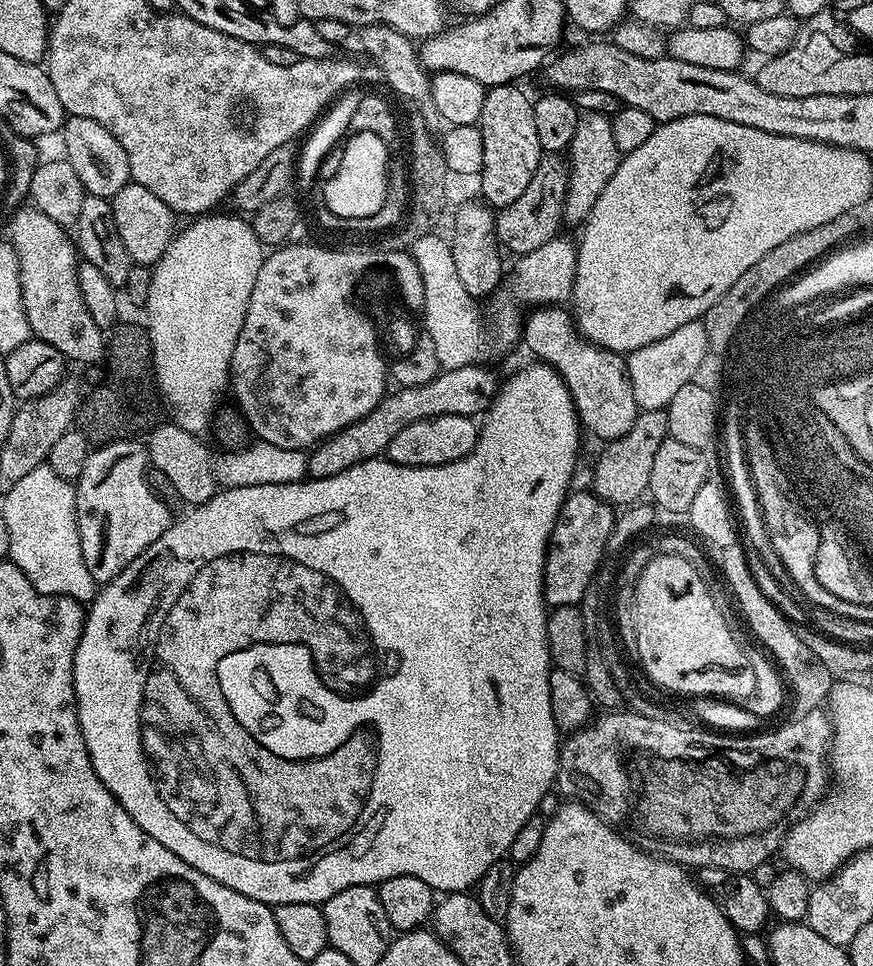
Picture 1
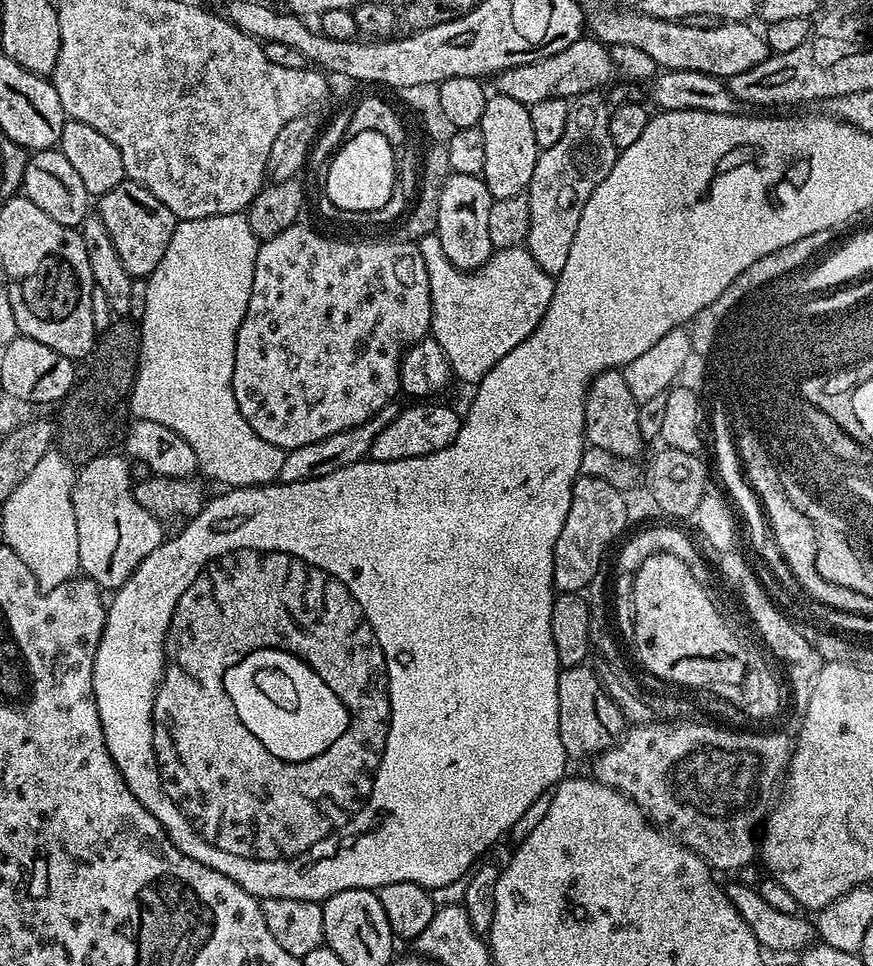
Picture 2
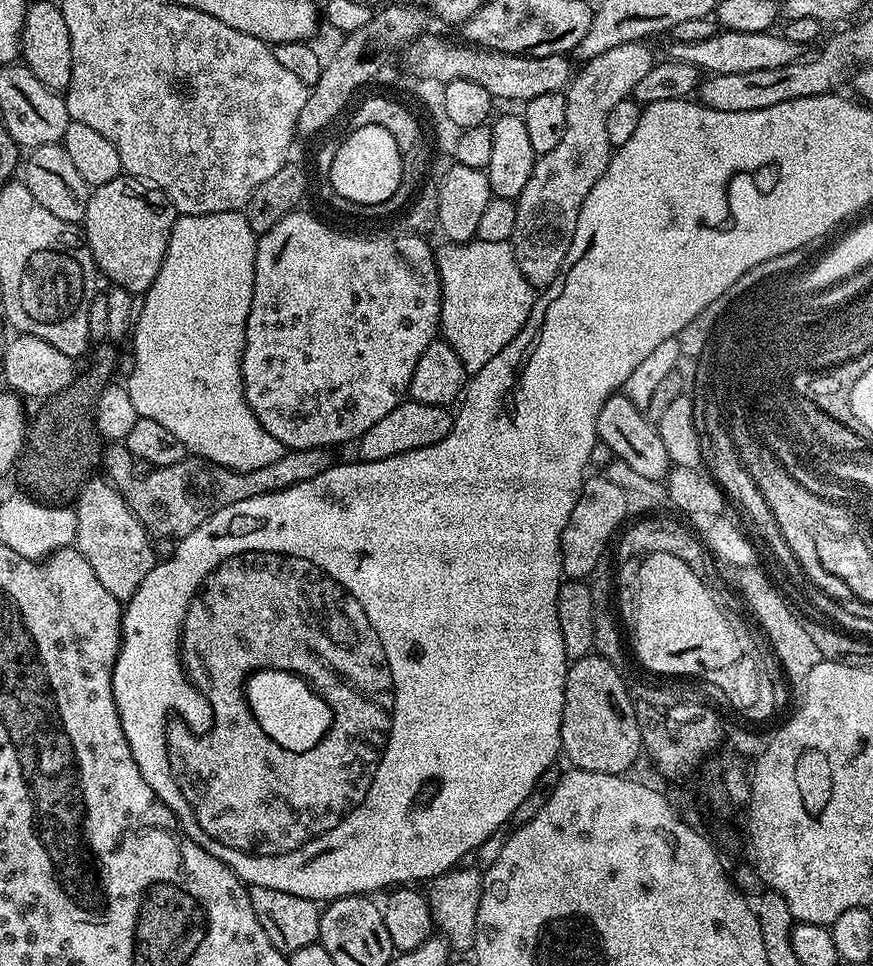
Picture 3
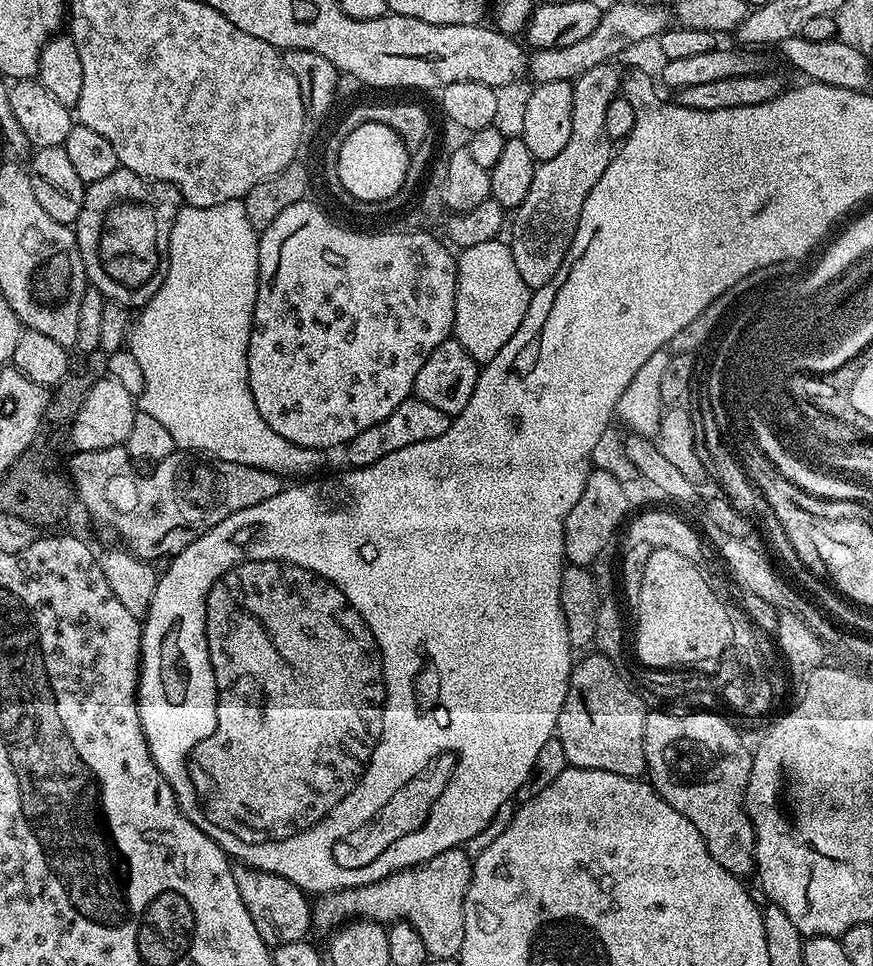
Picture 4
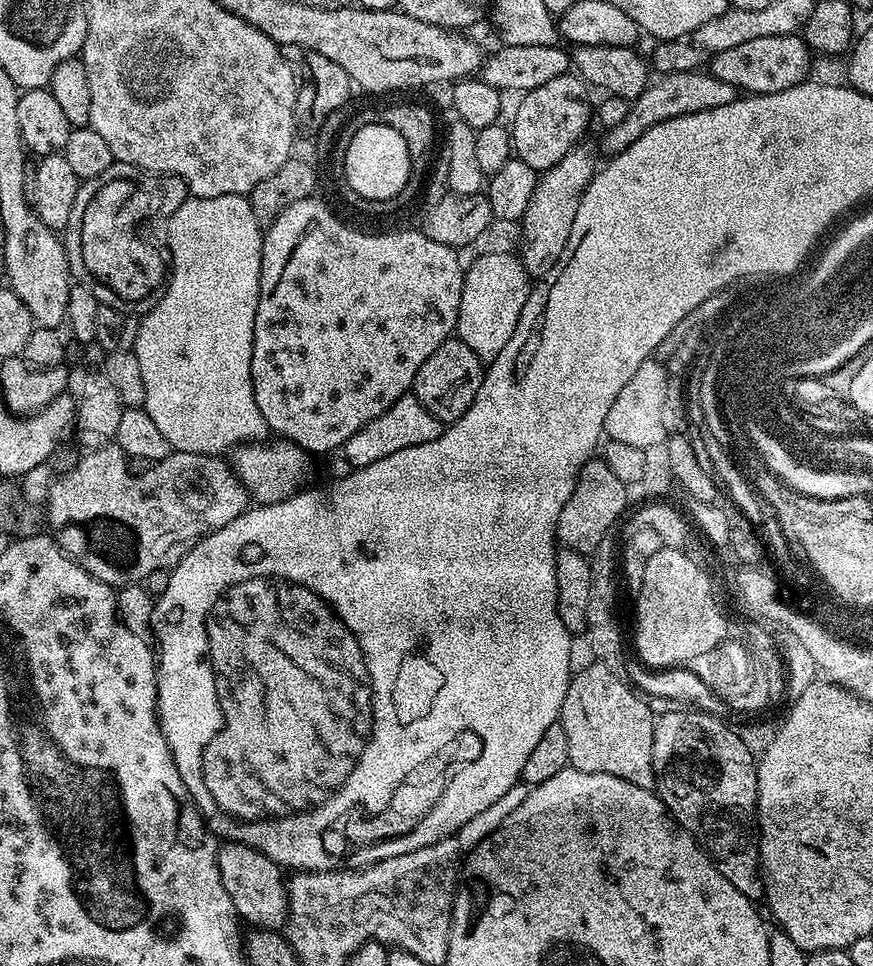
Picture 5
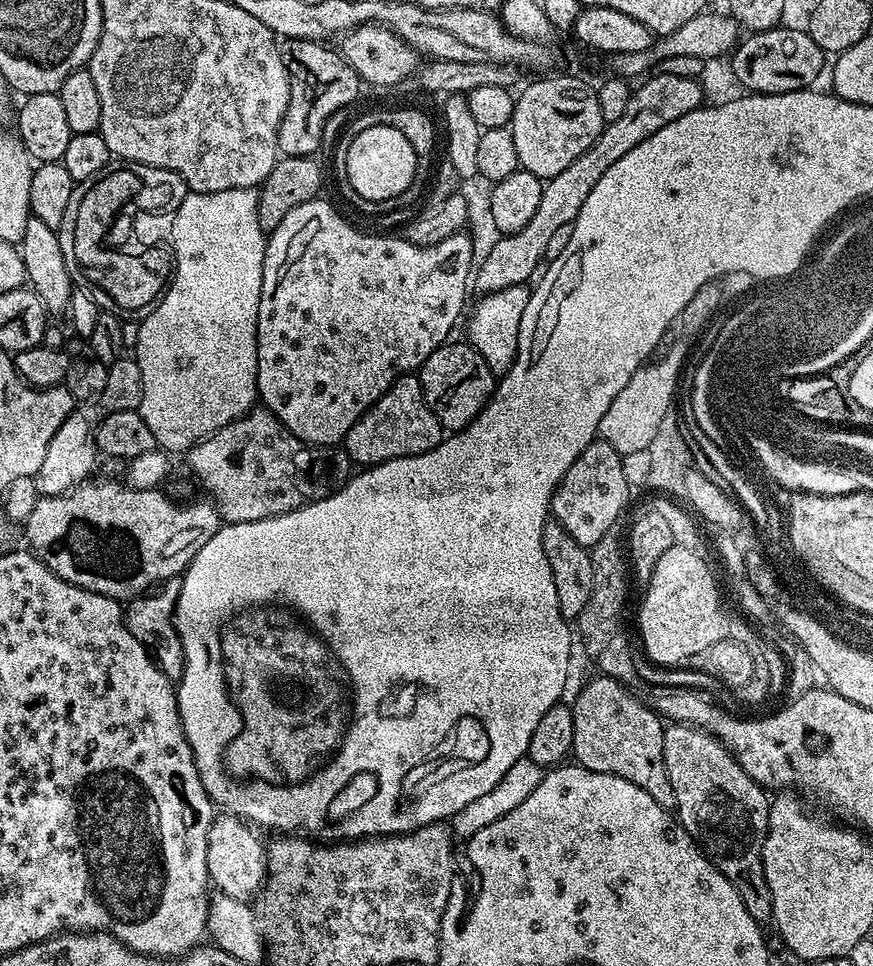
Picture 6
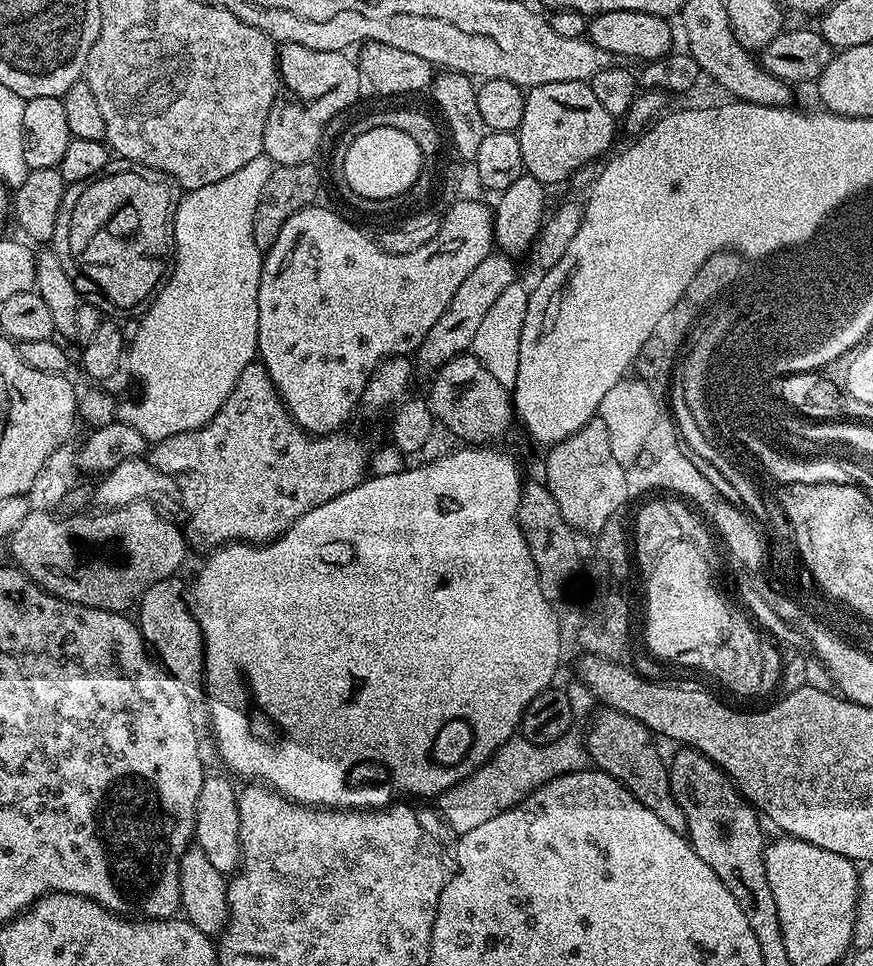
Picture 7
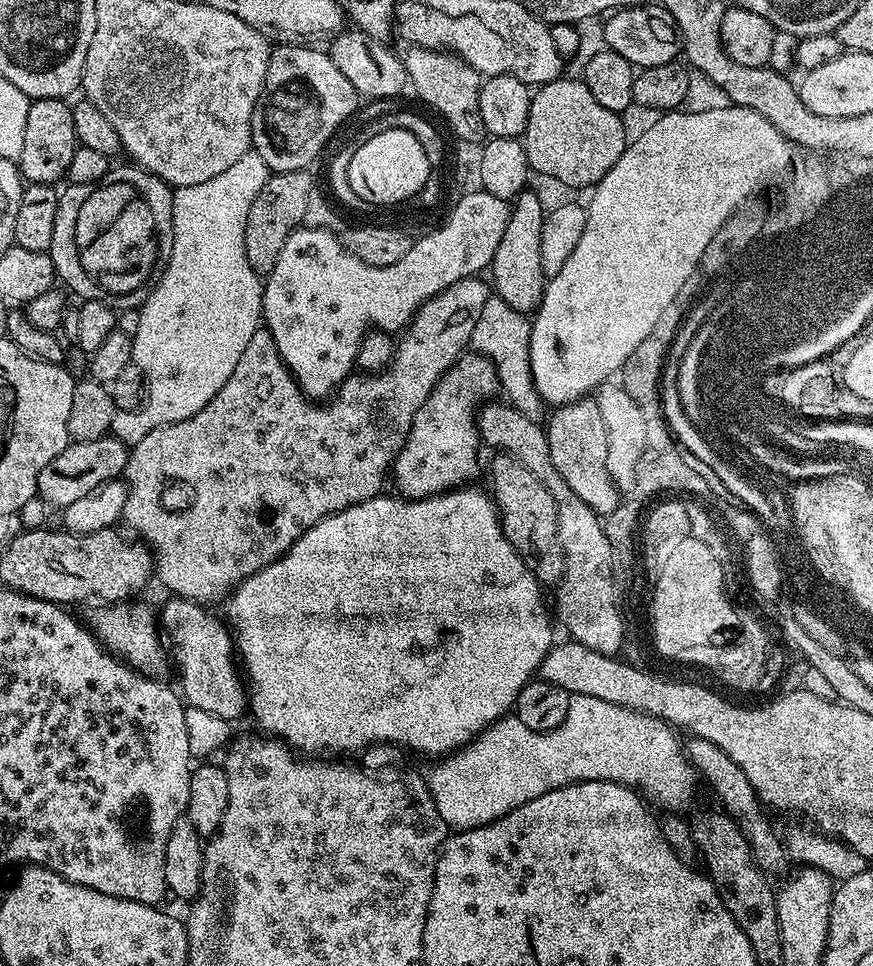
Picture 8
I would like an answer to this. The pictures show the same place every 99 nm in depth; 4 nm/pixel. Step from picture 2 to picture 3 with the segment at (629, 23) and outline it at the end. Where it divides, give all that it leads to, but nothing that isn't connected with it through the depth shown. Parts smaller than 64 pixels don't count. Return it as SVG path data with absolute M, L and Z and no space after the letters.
M718 30L714 38L703 42L675 42L671 45L671 59L692 63L704 74L746 74L750 70L774 70L774 66L790 66L801 59L801 45L790 42L782 34L767 32L730 32Z

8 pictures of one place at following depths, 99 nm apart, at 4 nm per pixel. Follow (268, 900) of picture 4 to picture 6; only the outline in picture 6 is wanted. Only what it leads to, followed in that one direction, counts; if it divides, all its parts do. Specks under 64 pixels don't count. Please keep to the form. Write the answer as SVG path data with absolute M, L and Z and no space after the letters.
M216 814L208 827L206 838L206 870L211 887L216 892L230 894L245 902L255 901L268 874L266 848L257 833L245 821L227 814Z

